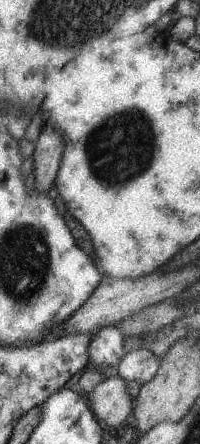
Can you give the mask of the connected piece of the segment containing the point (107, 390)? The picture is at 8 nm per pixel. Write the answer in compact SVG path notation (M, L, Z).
M115 374L113 378L103 378L103 382L87 393L88 408L103 428L117 428L131 414L133 399L124 383L125 380Z

